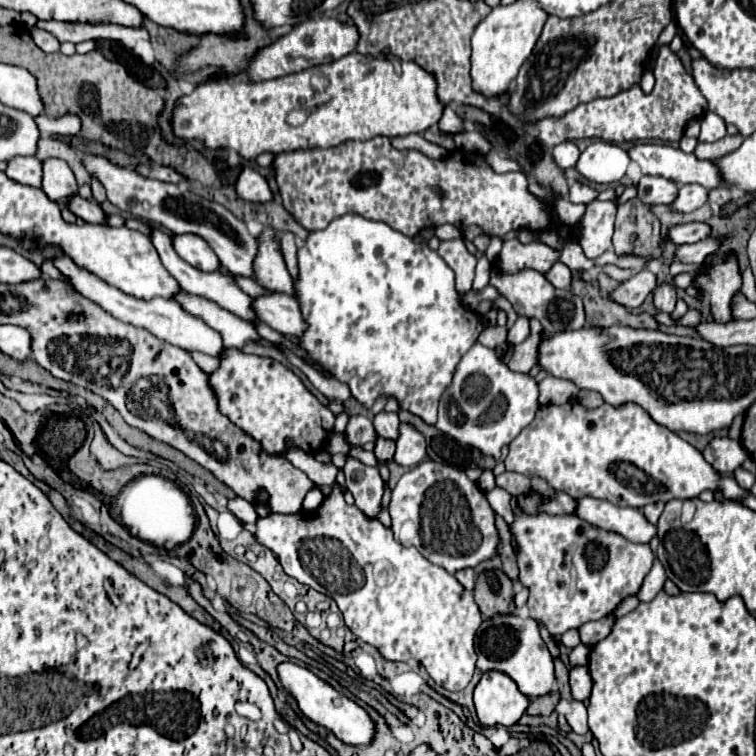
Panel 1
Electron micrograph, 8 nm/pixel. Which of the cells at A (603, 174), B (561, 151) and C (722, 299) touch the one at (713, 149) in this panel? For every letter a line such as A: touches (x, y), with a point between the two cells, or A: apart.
A: apart
B: apart
C: apart

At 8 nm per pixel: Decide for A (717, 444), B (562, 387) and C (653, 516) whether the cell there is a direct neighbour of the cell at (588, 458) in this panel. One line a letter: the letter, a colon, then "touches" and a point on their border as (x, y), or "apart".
A: touches (712, 466)
B: touches (557, 404)
C: touches (652, 502)

